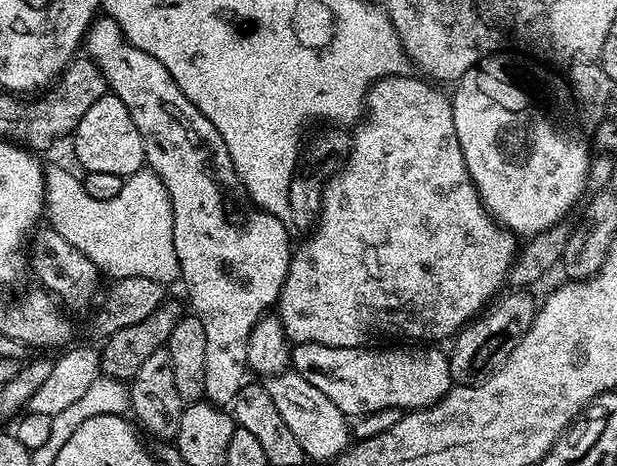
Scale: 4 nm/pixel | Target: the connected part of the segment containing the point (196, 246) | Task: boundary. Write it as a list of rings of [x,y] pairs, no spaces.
[[[97,16],[88,28],[82,42],[87,56],[96,62],[102,75],[108,81],[108,88],[130,111],[130,119],[134,119],[134,127],[142,135],[144,159],[147,168],[156,173],[169,193],[169,201],[173,207],[173,241],[180,264],[180,277],[188,288],[188,301],[192,304],[191,312],[202,323],[206,330],[206,391],[205,398],[213,405],[231,406],[236,400],[236,392],[240,390],[240,365],[246,362],[246,343],[250,331],[259,317],[265,316],[268,309],[280,300],[280,292],[288,274],[294,252],[293,242],[288,242],[290,229],[285,222],[265,209],[252,204],[246,196],[244,185],[236,174],[234,163],[230,159],[230,151],[226,151],[226,143],[218,129],[206,119],[190,99],[174,83],[170,71],[158,63],[146,51],[134,47],[124,40],[124,33],[113,17]]]

